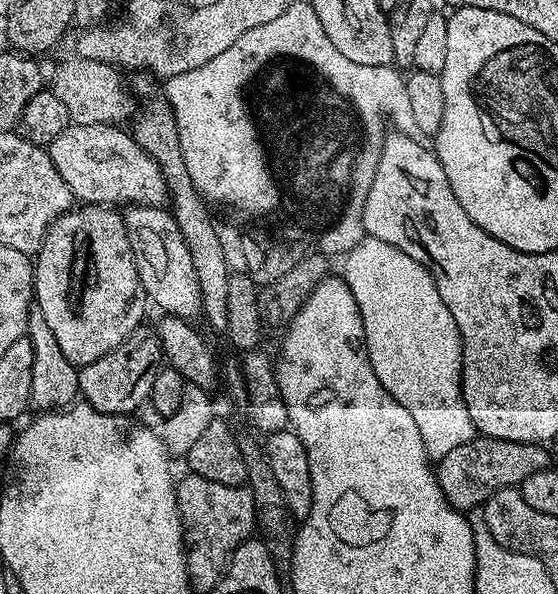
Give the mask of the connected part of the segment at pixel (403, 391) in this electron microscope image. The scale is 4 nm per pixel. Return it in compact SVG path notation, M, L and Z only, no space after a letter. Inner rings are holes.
M340 222L340 226L324 238L324 249L320 253L325 256L349 253L344 258L342 277L352 289L362 316L370 364L382 388L386 388L386 392L410 412L414 424L418 424L429 459L439 460L446 452L454 452L454 448L469 442L476 429L470 420L470 412L466 412L460 387L460 333L458 324L454 324L454 316L450 316L450 308L442 304L432 273L394 245L365 235L364 222ZM424 322L436 322L432 330L444 341L440 346L441 358L436 363L428 362L424 355ZM432 373L444 375L440 382L428 386L428 374Z

